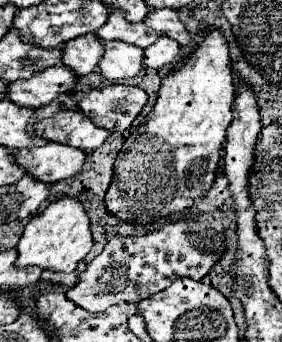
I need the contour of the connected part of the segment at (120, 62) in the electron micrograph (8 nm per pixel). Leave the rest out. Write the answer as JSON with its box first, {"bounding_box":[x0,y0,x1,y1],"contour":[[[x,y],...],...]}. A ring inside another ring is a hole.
{"bounding_box":[99,41,143,81],"contour":[[[107,41],[99,69],[109,81],[131,79],[143,69],[143,49],[123,41]]]}

